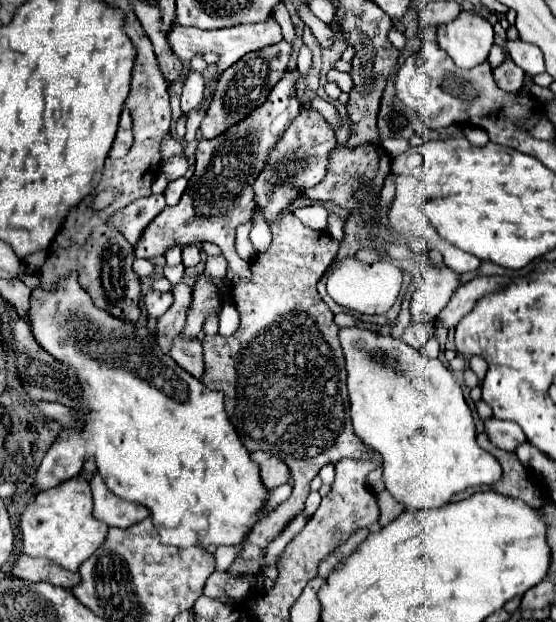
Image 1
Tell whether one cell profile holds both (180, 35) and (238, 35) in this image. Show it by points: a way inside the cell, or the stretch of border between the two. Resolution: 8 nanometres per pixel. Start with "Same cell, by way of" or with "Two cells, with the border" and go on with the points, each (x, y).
Same cell, by way of (209, 39)

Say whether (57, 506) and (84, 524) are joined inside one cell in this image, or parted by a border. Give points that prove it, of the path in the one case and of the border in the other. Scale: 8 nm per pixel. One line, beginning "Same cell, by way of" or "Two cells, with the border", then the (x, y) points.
Same cell, by way of (72, 514)

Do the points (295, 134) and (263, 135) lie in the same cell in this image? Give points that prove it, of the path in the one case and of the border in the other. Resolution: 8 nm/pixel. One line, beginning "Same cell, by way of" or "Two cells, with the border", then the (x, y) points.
Two cells, with the border (265, 163), (266, 151), (269, 151), (270, 147), (273, 147), (274, 143), (277, 143), (277, 140), (285, 133), (290, 123), (297, 117), (300, 107)

